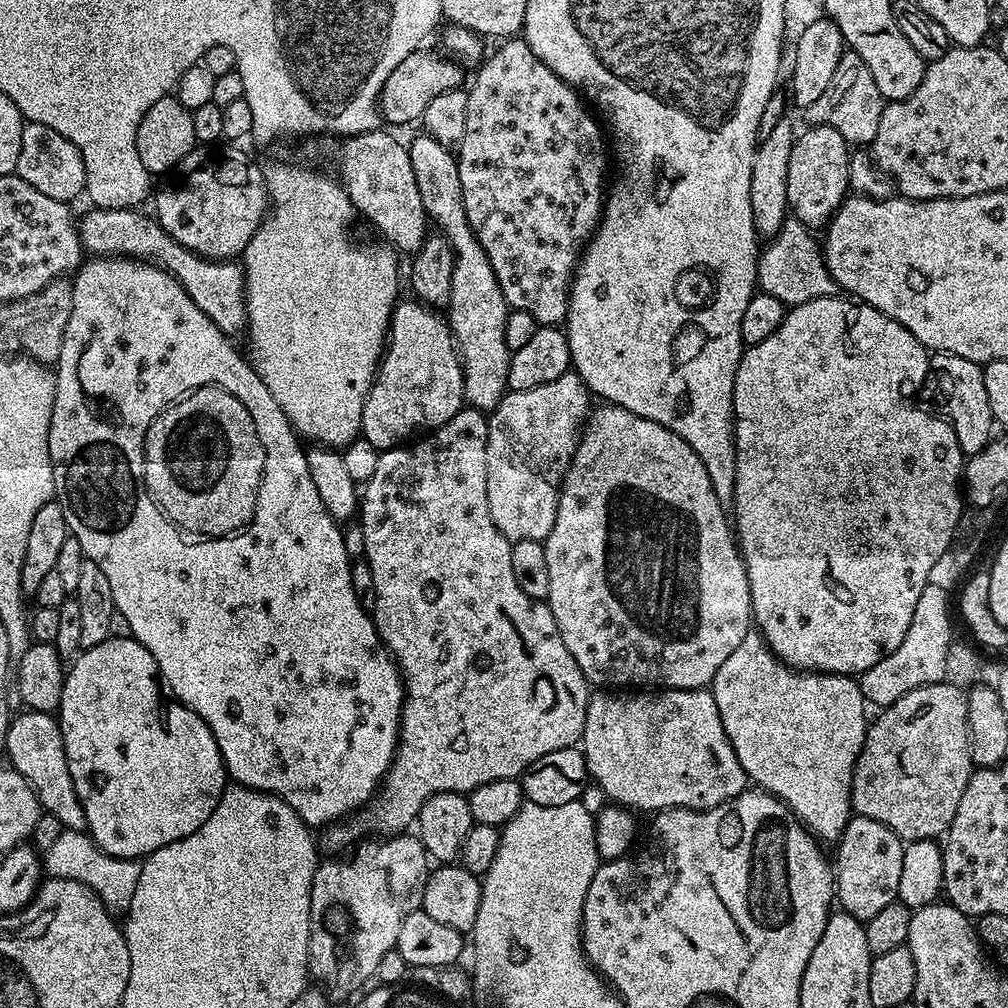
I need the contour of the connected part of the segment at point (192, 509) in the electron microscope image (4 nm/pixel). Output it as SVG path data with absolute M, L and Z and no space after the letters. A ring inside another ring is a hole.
M208 385L196 388L195 391L185 393L175 403L169 404L160 412L158 418L151 423L144 439L144 484L152 495L152 499L163 510L164 515L179 531L190 536L205 539L223 539L225 536L233 535L241 531L251 523L253 514L256 512L257 494L261 486L262 474L265 470L265 451L262 442L259 441L258 432L255 429L254 418L247 413L246 406L238 398L234 397L220 387Z

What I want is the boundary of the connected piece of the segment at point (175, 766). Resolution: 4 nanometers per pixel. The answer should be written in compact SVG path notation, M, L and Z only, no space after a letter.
M113 636L98 642L98 646L83 649L71 661L62 686L62 702L58 709L60 733L62 742L66 746L66 762L70 770L70 778L74 782L74 790L78 794L78 798L82 802L82 810L86 814L88 823L86 832L102 851L122 859L140 860L162 846L170 846L170 842L178 842L182 838L186 838L186 834L194 834L202 826L202 822L206 822L206 818L210 818L210 814L214 814L214 806L218 806L226 787L224 759L218 750L218 742L214 738L210 726L206 726L206 722L202 722L202 718L198 718L198 714L194 714L194 710L183 706L176 706L173 712L160 712L162 681L159 674L158 666L154 662L150 650L146 650L146 646L142 646L131 636L126 638Z

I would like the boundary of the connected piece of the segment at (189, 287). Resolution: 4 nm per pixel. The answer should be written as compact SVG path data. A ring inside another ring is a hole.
M89 207L88 217L79 221L78 231L80 243L92 256L131 256L134 260L146 260L150 264L156 264L159 268L165 268L171 276L175 276L178 283L184 287L186 294L218 326L229 338L235 337L235 332L243 333L246 328L248 315L244 309L244 269L239 263L232 260L208 260L205 256L192 252L189 248L183 248L161 226L159 220L151 215L143 216L136 208L97 208Z

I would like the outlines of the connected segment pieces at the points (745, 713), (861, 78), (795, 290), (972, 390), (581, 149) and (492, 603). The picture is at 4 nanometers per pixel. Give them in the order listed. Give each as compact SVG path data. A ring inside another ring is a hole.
M759 631L742 638L734 654L722 662L710 685L722 726L738 754L738 762L757 789L783 800L797 820L817 841L839 841L845 826L852 819L852 775L858 754L868 733L869 717L864 717L866 701L859 683L853 677L833 672L802 672L783 664L768 648Z
M845 50L836 67L834 78L830 78L830 86L826 86L822 98L814 102L806 110L807 123L829 124L849 145L871 145L874 134L878 132L878 118L880 117L882 97L878 94L878 86L874 86L874 78L870 74L870 66L858 58L850 50Z
M788 218L773 237L763 247L757 264L757 285L761 291L778 298L787 307L796 307L802 302L814 298L835 296L839 293L829 268L825 266L823 251L819 243L812 238L813 233L802 221Z
M936 354L931 357L930 372L934 380L936 376L936 392L940 395L941 406L944 407L942 415L951 424L958 438L958 446L964 451L965 457L975 456L994 436L994 421L990 410L990 397L986 394L983 367L966 358Z
M508 38L501 44L504 45L493 56L491 53L475 69L476 81L473 82L472 88L467 89L466 134L462 134L462 142L455 153L458 178L462 182L462 202L466 206L466 218L482 250L486 252L490 266L494 268L494 278L498 278L498 286L502 288L502 298L506 298L509 309L517 308L534 314L537 325L560 326L568 319L568 290L582 249L591 240L597 224L600 223L600 214L604 210L606 195L604 171L608 168L608 156L604 153L605 133L602 128L600 133L595 118L588 113L589 105L582 99L581 93L562 78L558 78L558 74L554 74L554 70L550 70L550 66L546 66L543 60L539 60L523 38Z
M463 407L450 422L435 429L431 434L405 443L399 448L381 451L378 467L374 474L362 485L358 525L365 535L365 552L363 559L370 566L370 574L374 574L374 602L370 615L376 622L376 633L384 643L396 667L400 669L400 677L404 680L404 708L400 712L400 742L396 746L396 756L388 767L388 773L380 781L380 787L374 799L363 810L331 825L323 833L324 844L328 848L344 848L363 841L369 834L379 834L387 838L393 834L403 833L413 827L417 814L422 810L422 802L428 796L439 792L458 792L467 794L486 782L514 780L523 776L524 771L542 754L550 754L554 750L571 748L581 743L586 722L586 710L590 685L582 674L578 662L574 662L574 654L566 650L566 642L562 642L562 634L558 630L558 622L554 622L554 614L543 600L530 598L530 594L522 591L514 578L514 570L510 567L510 550L513 541L506 539L494 526L490 518L490 506L486 503L486 434L488 433L488 416L477 408Z

